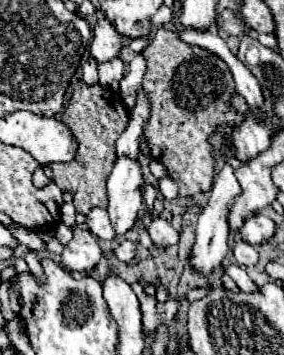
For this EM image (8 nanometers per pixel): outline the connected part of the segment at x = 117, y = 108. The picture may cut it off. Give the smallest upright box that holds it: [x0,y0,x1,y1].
[49,84,129,214]

